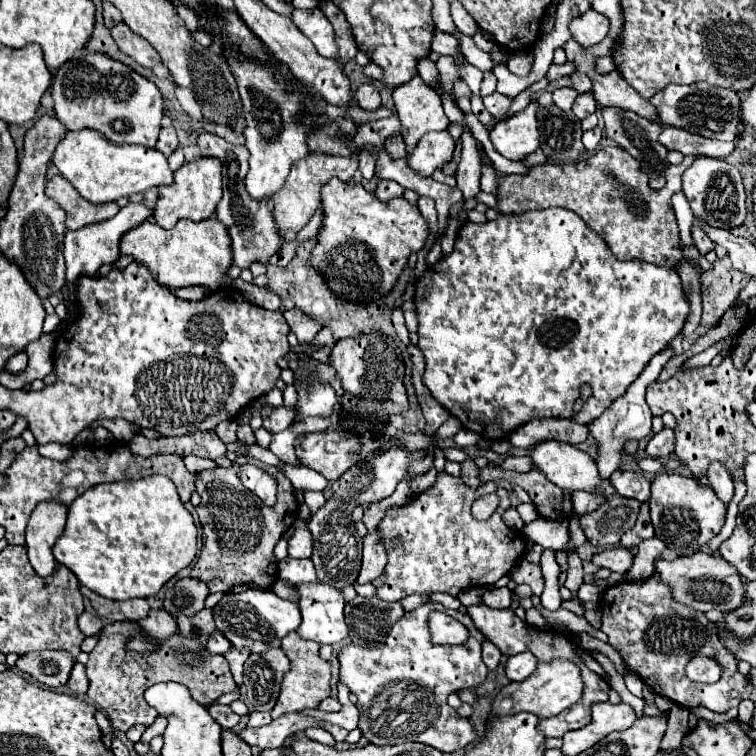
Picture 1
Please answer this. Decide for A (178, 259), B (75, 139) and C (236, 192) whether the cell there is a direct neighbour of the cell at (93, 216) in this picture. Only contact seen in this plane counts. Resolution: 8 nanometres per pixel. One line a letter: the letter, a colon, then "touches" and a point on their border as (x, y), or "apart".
A: apart
B: touches (81, 194)
C: apart

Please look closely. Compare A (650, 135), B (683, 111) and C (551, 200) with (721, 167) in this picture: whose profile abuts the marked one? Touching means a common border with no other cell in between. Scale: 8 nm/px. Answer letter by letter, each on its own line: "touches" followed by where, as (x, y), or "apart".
A: apart
B: apart
C: touches (681, 180)

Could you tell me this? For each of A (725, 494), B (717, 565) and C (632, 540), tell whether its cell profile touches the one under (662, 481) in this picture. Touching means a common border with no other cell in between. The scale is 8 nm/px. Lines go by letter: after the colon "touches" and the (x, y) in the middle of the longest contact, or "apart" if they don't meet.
A: touches (715, 492)
B: touches (689, 555)
C: touches (650, 518)

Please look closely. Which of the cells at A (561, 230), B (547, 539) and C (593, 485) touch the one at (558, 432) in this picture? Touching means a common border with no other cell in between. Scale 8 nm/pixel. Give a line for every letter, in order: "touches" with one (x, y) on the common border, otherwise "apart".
A: touches (547, 417)
B: apart
C: touches (553, 439)

